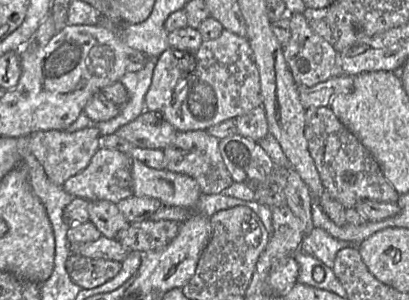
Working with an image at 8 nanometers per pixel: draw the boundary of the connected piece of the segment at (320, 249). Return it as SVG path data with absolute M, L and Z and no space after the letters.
M314 228L306 234L299 246L299 251L312 255L326 266L332 268L336 254L343 248L354 246L352 243L334 238L325 230Z

